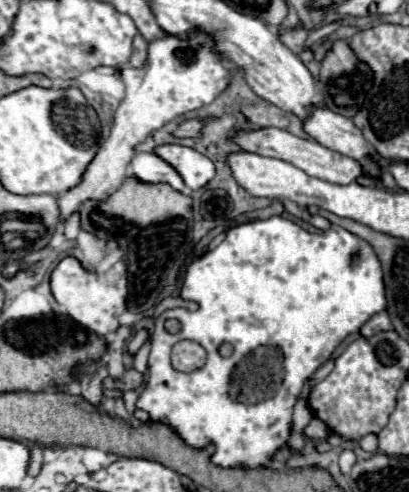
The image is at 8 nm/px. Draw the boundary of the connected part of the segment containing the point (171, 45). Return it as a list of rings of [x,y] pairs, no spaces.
[[[195,33],[189,41],[167,35],[149,43],[147,63],[139,69],[121,67],[115,73],[125,81],[127,93],[115,111],[115,121],[109,137],[97,151],[97,157],[89,163],[85,177],[77,189],[69,189],[69,193],[59,195],[59,211],[61,223],[65,223],[85,201],[105,201],[113,195],[123,181],[127,179],[127,167],[135,153],[135,145],[145,141],[145,137],[153,129],[161,129],[169,121],[185,115],[187,111],[201,109],[209,105],[227,85],[229,85],[229,69],[225,63],[211,51],[213,41],[205,37],[205,33]]]

